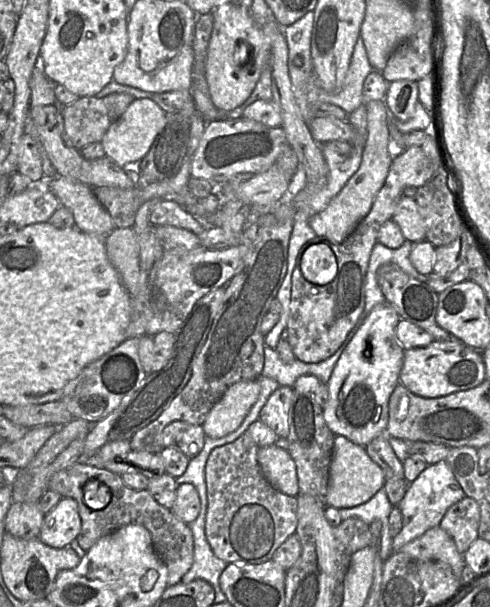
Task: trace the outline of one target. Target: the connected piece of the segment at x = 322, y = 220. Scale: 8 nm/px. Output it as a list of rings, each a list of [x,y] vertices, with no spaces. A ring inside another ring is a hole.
[[[369,100],[364,105],[367,110],[368,138],[361,166],[341,191],[331,199],[327,207],[309,218],[309,225],[316,235],[332,244],[342,243],[369,213],[392,163],[392,156],[388,150],[390,134],[387,125],[387,105],[384,100]]]

